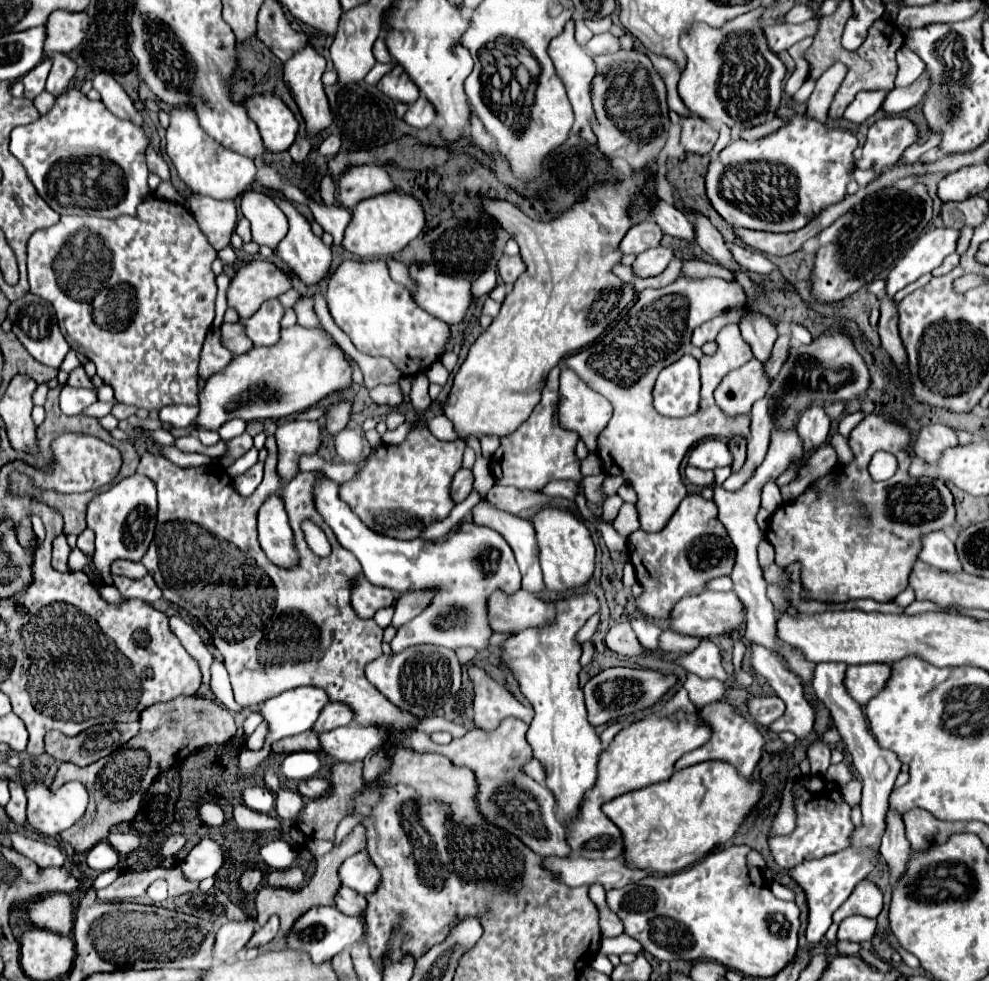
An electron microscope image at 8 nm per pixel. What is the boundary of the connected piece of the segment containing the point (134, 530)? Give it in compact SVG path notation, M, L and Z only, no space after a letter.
M138 473L122 479L106 493L96 495L88 507L88 527L95 533L95 551L92 567L108 583L110 565L116 559L140 561L146 553L156 525L156 487L148 477Z

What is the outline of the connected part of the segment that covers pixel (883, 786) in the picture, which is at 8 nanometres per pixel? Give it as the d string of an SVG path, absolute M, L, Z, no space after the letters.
M818 663L814 669L812 687L816 691L816 697L830 711L834 725L848 747L852 765L862 779L862 803L860 803L862 805L862 825L854 827L854 831L850 835L850 847L856 847L856 849L866 847L866 849L872 849L878 853L880 837L884 831L884 815L888 809L888 797L892 793L896 775L900 773L902 765L900 765L900 759L892 751L878 747L874 735L870 735L860 705L854 703L854 699L850 699L850 695L844 689L844 671L846 671L846 663Z

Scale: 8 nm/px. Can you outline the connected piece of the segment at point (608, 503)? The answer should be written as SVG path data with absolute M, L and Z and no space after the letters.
M612 495L612 497L608 497L606 501L604 501L604 511L602 511L602 517L606 519L606 521L614 521L614 517L618 515L618 509L620 509L620 505L622 505L624 501L618 497L618 495Z

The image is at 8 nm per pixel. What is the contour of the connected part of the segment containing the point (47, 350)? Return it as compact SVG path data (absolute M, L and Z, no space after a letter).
M26 293L24 297L10 303L8 319L12 321L12 333L20 339L20 343L26 347L26 351L36 361L40 361L40 363L44 363L48 367L56 367L56 369L60 367L66 353L70 351L70 345L62 337L62 333L58 329L56 315L54 315L54 309L50 307L50 303L46 299L34 295L34 293Z

